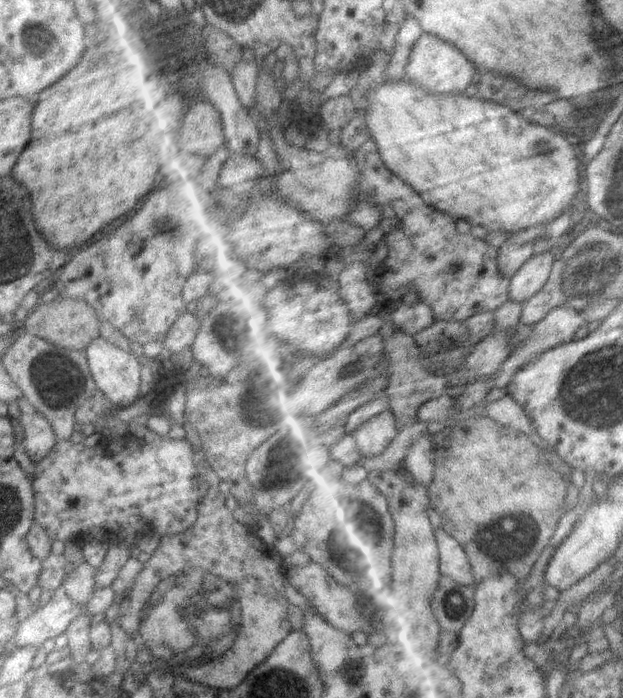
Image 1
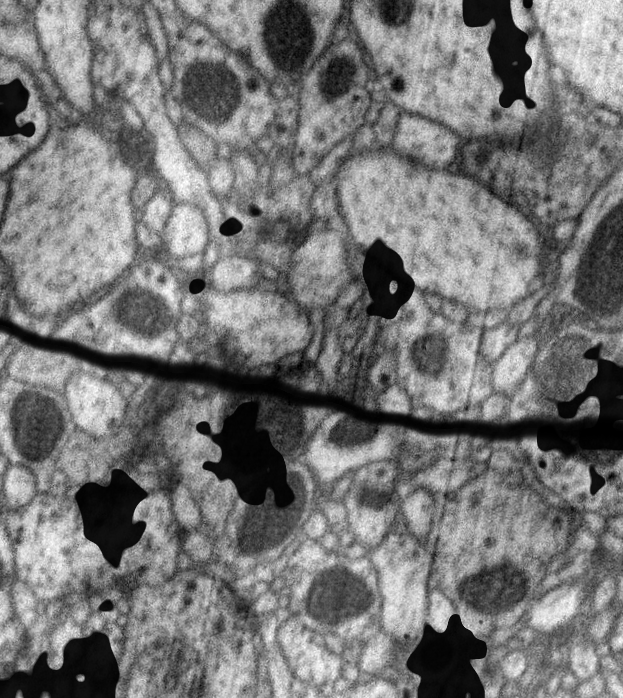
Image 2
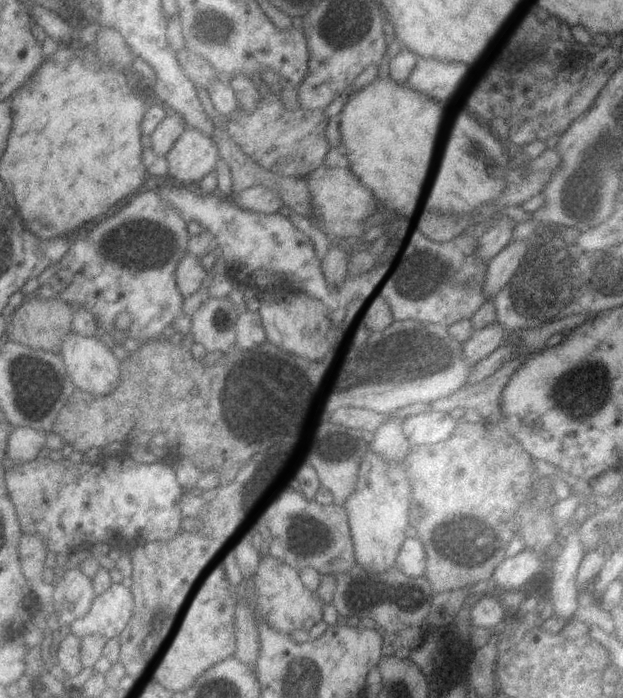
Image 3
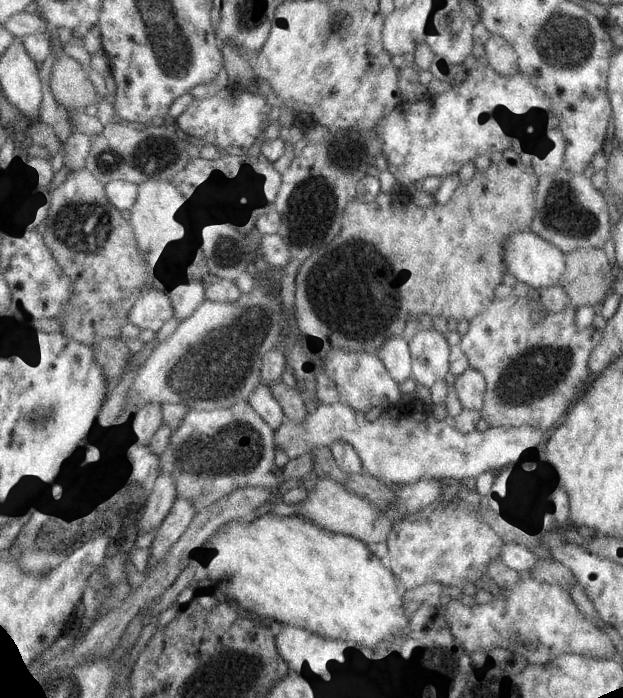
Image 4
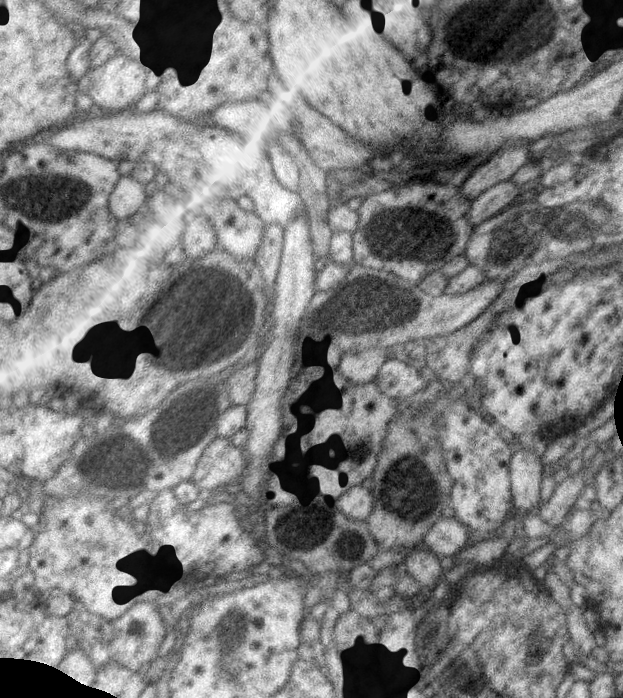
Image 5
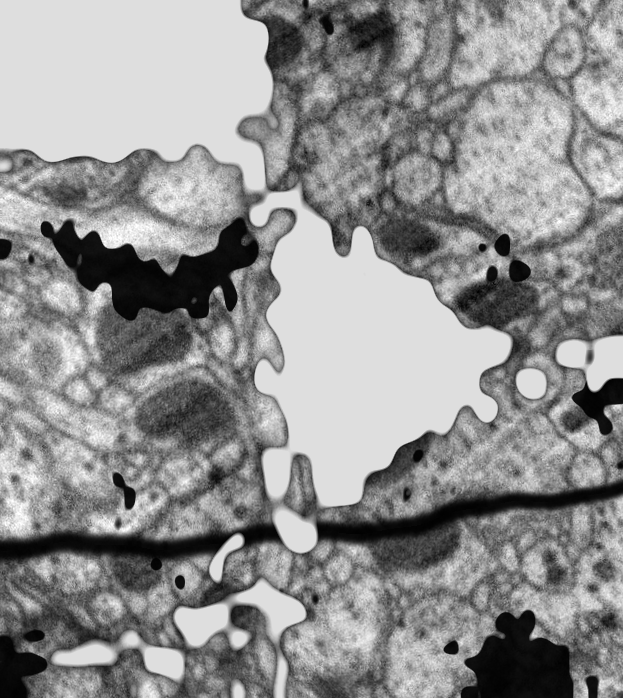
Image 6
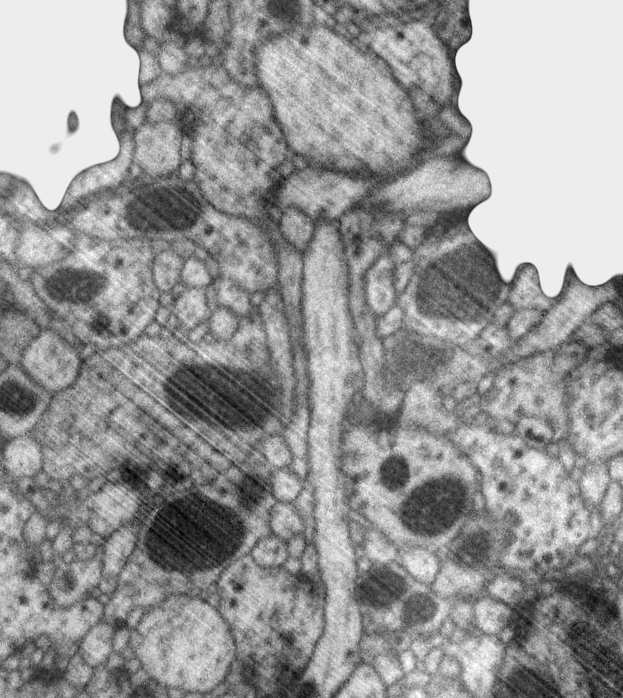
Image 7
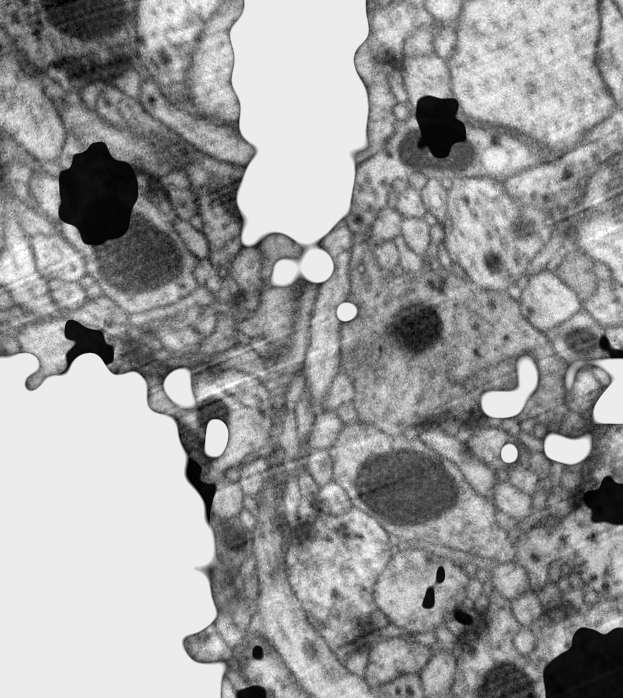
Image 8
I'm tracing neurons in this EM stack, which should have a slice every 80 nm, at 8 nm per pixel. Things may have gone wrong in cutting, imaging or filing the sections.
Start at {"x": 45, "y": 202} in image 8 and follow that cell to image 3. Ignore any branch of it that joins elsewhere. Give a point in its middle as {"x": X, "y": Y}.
{"x": 498, "y": 271}

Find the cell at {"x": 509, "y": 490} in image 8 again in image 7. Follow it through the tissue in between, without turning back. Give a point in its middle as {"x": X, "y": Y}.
{"x": 74, "y": 581}

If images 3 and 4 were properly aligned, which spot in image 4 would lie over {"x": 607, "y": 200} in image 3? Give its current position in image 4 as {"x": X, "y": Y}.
{"x": 90, "y": 594}

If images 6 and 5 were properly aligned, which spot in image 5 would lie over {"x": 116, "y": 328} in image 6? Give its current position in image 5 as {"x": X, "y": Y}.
{"x": 444, "y": 227}

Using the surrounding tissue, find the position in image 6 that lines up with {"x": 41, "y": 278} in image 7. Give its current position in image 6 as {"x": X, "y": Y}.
{"x": 537, "y": 292}

